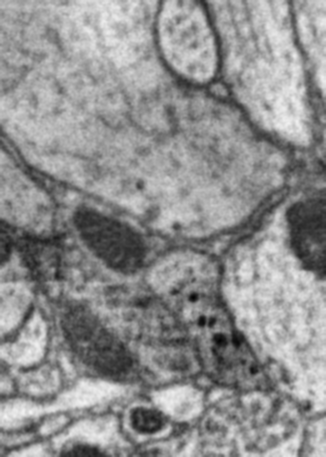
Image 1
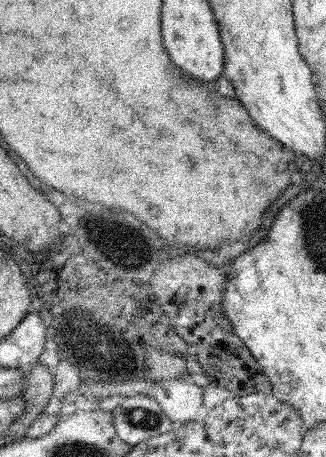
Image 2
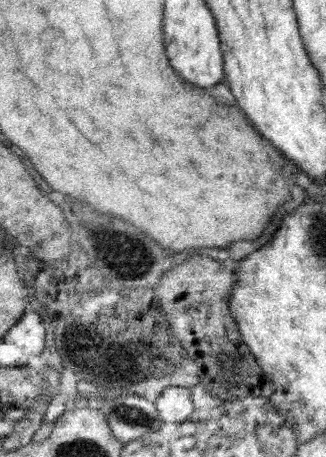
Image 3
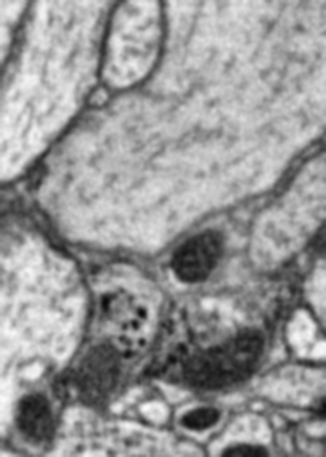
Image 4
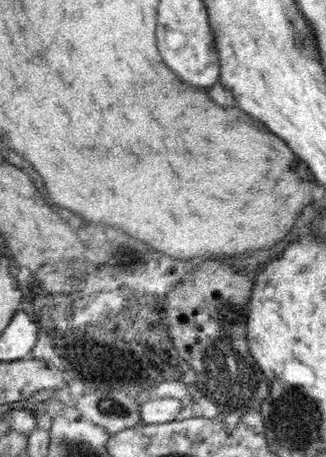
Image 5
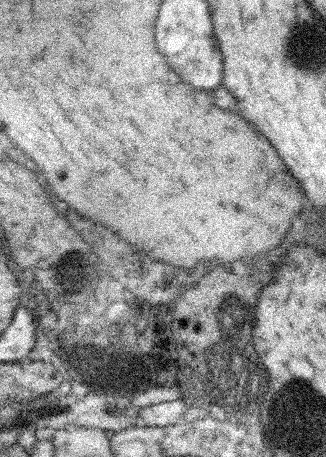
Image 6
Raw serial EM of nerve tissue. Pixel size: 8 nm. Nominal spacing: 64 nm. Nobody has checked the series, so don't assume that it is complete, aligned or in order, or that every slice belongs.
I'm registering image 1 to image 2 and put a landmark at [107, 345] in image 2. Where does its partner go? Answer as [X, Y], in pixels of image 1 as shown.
[107, 350]

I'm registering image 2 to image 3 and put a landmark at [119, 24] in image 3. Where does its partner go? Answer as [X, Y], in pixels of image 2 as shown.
[121, 23]

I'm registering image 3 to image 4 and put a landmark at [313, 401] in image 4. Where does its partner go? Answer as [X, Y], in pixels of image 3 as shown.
[11, 400]

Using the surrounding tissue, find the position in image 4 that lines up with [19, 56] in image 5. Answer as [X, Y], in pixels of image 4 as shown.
[305, 55]

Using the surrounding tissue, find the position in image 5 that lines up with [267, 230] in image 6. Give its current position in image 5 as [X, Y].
[273, 230]

